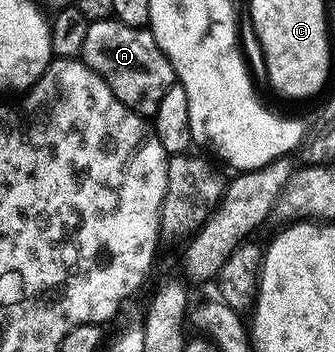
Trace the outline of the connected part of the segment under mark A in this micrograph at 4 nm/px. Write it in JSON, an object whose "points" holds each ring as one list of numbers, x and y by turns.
{"points":[[114,18,90,21,81,59,105,81,119,101,136,109,144,118,154,117,161,98,165,98,165,90,176,83,173,66,161,46,157,46,150,27,125,26,125,22]]}

